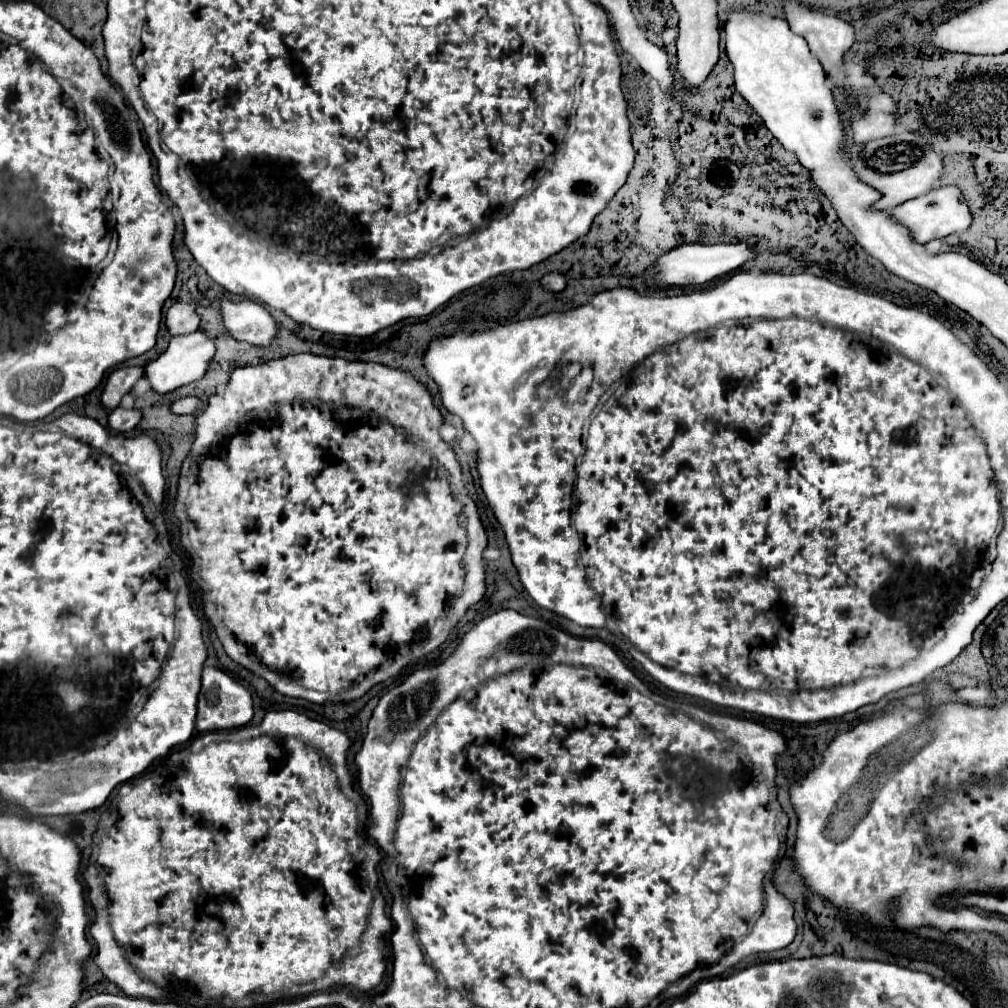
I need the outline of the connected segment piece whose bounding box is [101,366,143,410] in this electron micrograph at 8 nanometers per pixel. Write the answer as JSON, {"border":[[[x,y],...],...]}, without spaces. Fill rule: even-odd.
{"border":[[[117,368],[109,374],[107,384],[101,394],[101,404],[105,410],[113,410],[119,406],[121,398],[133,388],[133,384],[143,376],[143,368]]]}

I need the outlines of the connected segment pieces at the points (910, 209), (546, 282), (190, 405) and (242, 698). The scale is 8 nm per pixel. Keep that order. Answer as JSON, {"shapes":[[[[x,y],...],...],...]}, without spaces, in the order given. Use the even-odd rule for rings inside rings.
{"shapes":[[[[945,186],[941,190],[925,194],[921,198],[907,200],[907,202],[895,206],[889,214],[895,222],[905,226],[911,232],[911,238],[919,244],[927,244],[929,240],[963,232],[971,224],[971,212],[969,212],[959,188],[955,188],[955,186]]],[[[551,272],[551,274],[545,274],[541,278],[541,286],[549,292],[561,292],[565,288],[565,276],[563,274],[557,274],[557,272]]],[[[187,396],[187,398],[179,398],[179,400],[171,402],[169,410],[171,410],[173,414],[193,414],[193,412],[195,412],[195,406],[197,406],[197,398]]],[[[207,666],[201,676],[201,692],[197,702],[197,730],[235,730],[245,726],[253,718],[253,702],[251,692],[237,682],[233,682],[225,672]]]]}

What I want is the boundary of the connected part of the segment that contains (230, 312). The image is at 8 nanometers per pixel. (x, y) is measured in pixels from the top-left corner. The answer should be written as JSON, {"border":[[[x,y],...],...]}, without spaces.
{"border":[[[219,300],[219,312],[225,328],[235,340],[255,346],[269,346],[273,342],[277,324],[261,304],[253,300]]]}

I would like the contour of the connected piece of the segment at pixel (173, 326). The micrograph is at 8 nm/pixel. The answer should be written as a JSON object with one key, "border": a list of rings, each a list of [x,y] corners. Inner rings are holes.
{"border":[[[175,302],[165,316],[165,326],[171,336],[187,336],[199,330],[199,318],[195,314],[195,304]]]}

